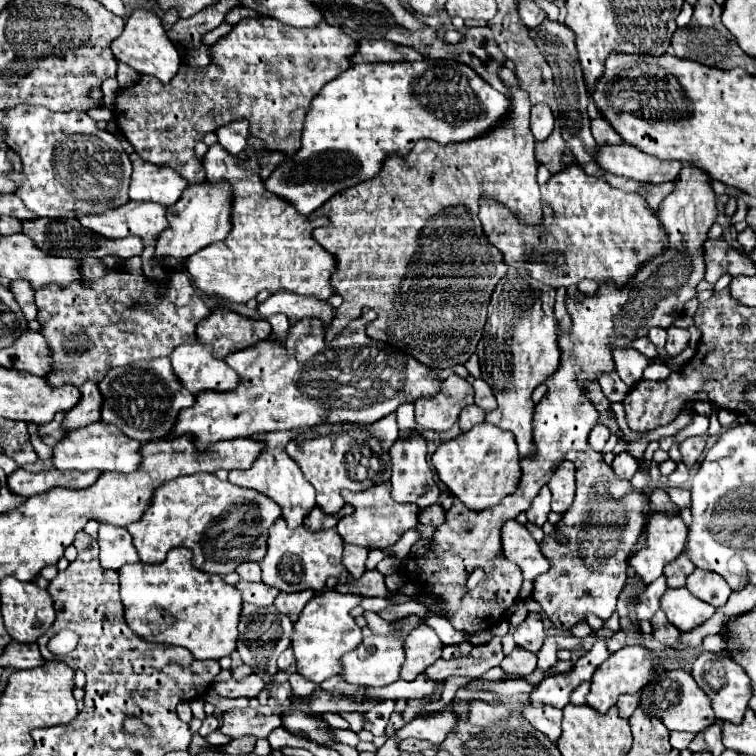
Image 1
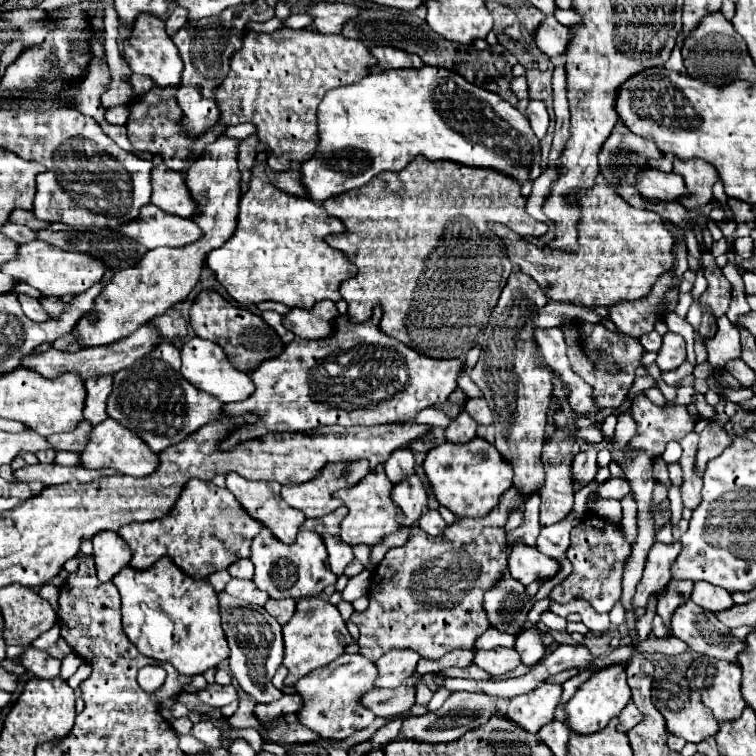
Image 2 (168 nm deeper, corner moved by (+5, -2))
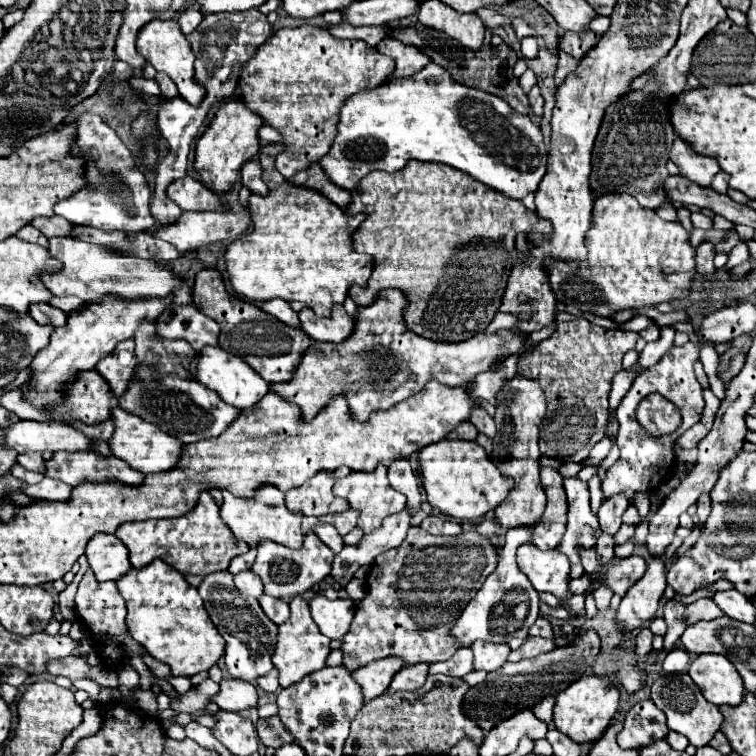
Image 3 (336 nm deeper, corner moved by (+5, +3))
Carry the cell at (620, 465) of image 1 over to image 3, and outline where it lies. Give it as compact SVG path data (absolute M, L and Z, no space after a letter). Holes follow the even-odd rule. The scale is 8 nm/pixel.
M622 493L604 499L602 505L600 505L600 511L598 511L600 529L608 535L616 535L616 531L622 525L620 517L626 511L626 507L628 507L628 501L626 501L626 497L622 497Z

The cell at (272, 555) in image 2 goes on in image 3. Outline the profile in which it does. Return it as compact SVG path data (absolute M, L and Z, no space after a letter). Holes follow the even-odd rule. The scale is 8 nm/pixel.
M308 533L304 537L302 547L296 551L274 541L260 541L256 551L258 557L252 571L256 569L254 573L262 579L264 591L278 599L292 599L296 595L304 595L306 591L310 591L314 585L318 585L322 579L330 575L330 565L334 559L334 553L316 537L316 533Z

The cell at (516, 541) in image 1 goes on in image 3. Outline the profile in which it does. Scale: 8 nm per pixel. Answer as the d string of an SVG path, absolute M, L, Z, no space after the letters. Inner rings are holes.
M532 543L518 547L518 565L536 591L550 591L558 599L568 597L570 561L558 549L538 549Z

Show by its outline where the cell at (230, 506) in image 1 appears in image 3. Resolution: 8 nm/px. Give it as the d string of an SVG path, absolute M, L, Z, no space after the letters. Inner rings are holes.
M202 491L198 505L182 517L126 523L116 529L116 535L118 539L122 539L122 543L130 551L132 567L140 569L140 567L146 567L152 559L162 559L170 563L182 575L204 575L206 577L216 571L226 571L232 557L250 551L250 545L246 545L244 541L238 541L234 533L226 529L226 525L222 523L218 515L218 505L208 491Z

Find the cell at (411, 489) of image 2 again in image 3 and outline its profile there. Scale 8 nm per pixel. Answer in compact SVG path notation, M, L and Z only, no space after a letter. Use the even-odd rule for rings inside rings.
M410 509L390 515L388 519L384 519L378 531L364 535L358 545L344 545L344 549L332 561L332 577L338 583L346 585L358 567L370 565L374 563L374 557L380 555L382 551L398 547L406 539L410 527L412 527Z

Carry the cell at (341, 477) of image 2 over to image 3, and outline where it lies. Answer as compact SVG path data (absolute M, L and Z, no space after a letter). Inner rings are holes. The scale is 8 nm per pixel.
M344 467L336 471L316 473L310 481L306 481L306 485L300 485L298 489L290 489L290 493L286 493L286 507L314 517L344 511L350 505L345 499L332 495L332 485L348 473L350 469Z

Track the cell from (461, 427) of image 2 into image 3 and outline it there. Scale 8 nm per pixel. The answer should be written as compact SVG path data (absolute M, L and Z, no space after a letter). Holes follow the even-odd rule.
M464 421L454 431L448 433L448 439L468 439L468 441L474 441L476 435L478 435L478 431L474 429L474 425L470 421Z

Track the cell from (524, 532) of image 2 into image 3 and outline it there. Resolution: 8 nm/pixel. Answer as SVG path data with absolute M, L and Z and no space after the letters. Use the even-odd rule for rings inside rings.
M518 527L508 529L504 535L504 547L498 553L498 567L496 571L486 579L482 589L476 593L476 597L466 605L462 615L458 617L452 635L460 641L462 647L470 647L476 639L492 641L492 643L508 643L512 637L528 637L530 625L538 619L538 593L530 585L528 577L520 571L516 563L516 549L522 543L530 541L532 527ZM502 633L502 635L500 635Z

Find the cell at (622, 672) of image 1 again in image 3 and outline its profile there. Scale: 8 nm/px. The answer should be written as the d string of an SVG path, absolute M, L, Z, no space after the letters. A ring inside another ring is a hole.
M588 675L570 685L570 689L558 693L554 707L554 725L576 743L590 743L596 741L606 731L606 727L610 725L618 711L618 705L620 705L618 685L614 685L608 675Z

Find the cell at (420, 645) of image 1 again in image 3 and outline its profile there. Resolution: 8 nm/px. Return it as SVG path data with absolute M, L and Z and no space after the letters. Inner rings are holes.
M386 657L382 661L372 661L370 665L364 665L362 669L354 671L354 679L362 685L362 693L366 701L372 701L374 697L382 695L392 677L402 669L402 661L398 657Z

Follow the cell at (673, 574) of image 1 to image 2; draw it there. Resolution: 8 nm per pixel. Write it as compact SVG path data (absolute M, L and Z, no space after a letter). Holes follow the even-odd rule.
M670 580L670 584L666 586L666 590L658 596L658 610L656 612L658 612L658 616L664 620L664 624L668 628L668 634L666 636L672 636L670 618L672 618L674 610L678 606L682 606L684 602L690 600L692 588L694 588L692 582L674 582L674 580Z

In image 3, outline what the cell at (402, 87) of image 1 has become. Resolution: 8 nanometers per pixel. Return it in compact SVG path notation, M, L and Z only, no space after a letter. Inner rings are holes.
M432 63L418 71L414 79L406 77L406 81L382 83L378 89L366 89L354 97L348 97L340 109L338 135L326 157L320 159L320 167L334 185L350 191L374 169L396 173L410 159L436 161L472 175L480 183L504 193L506 197L524 199L528 193L534 193L542 181L546 173L546 157L548 151L542 141L542 131L528 115L514 113L506 101L494 97L492 93L470 89L454 81L446 69Z

